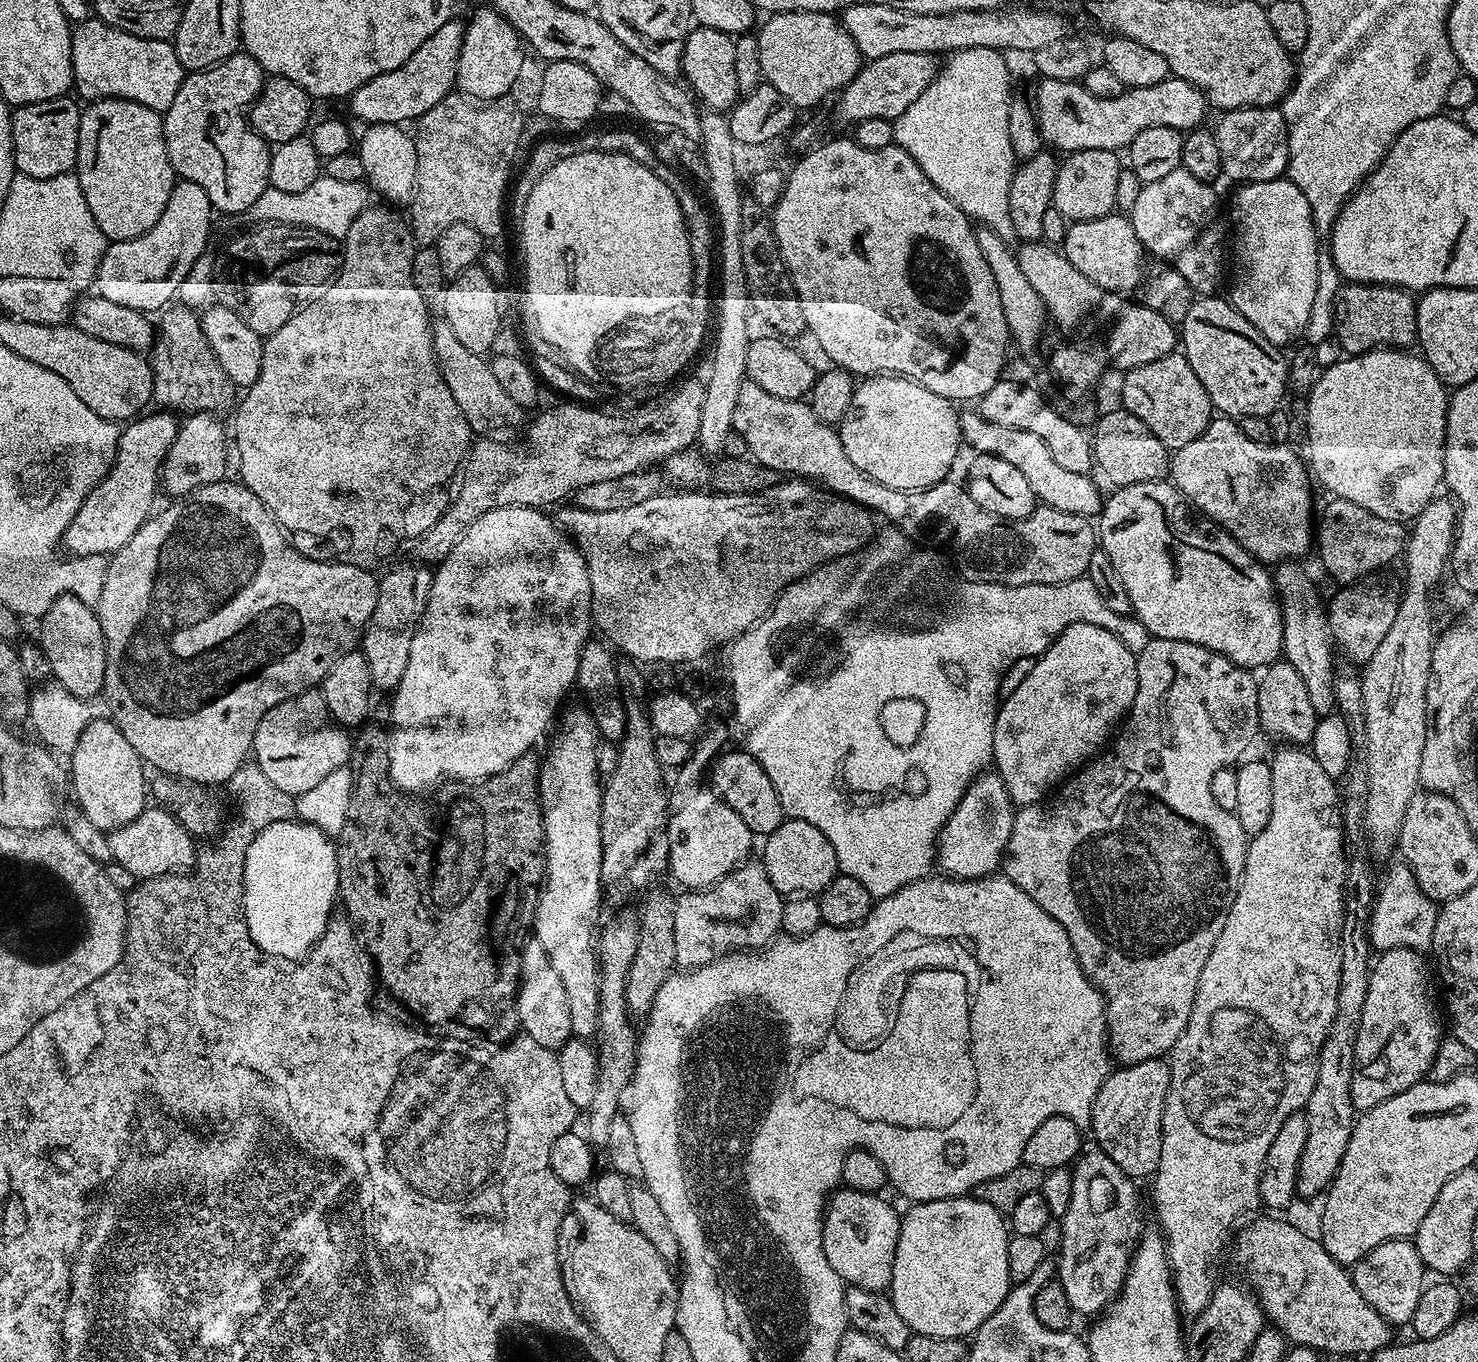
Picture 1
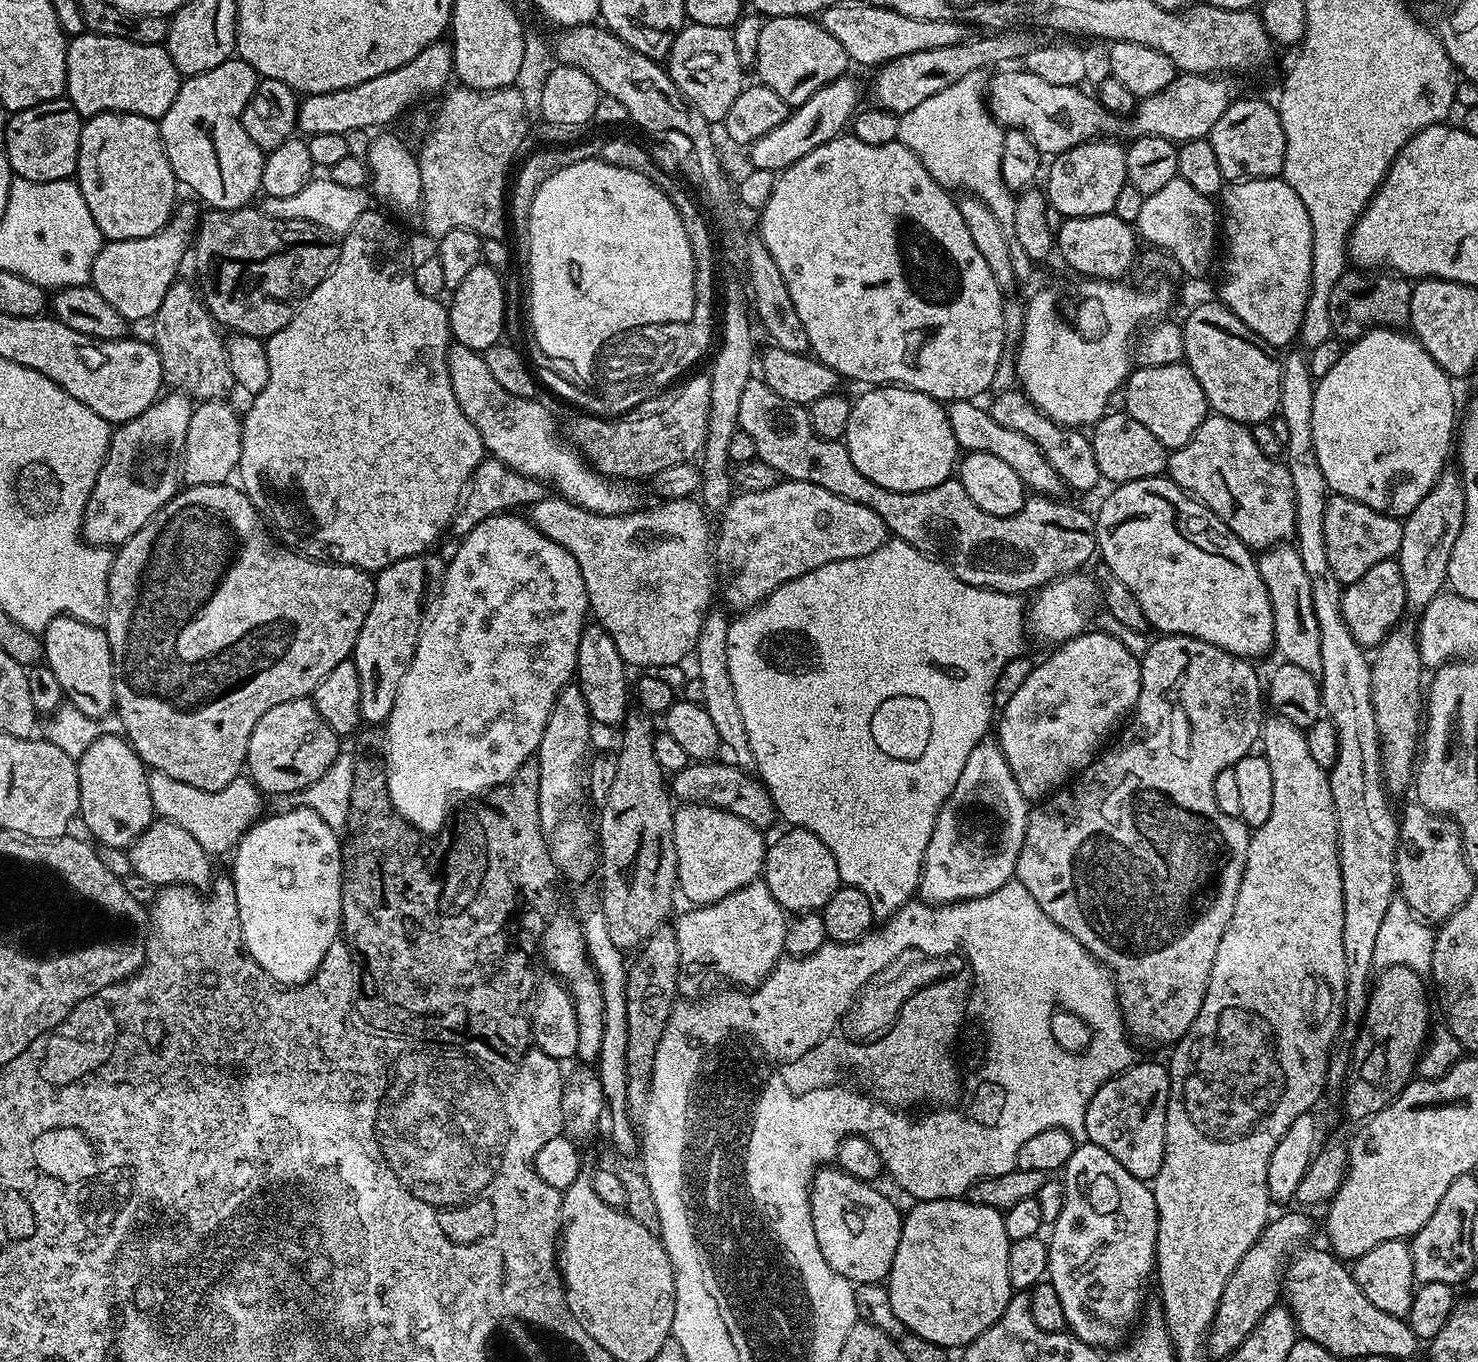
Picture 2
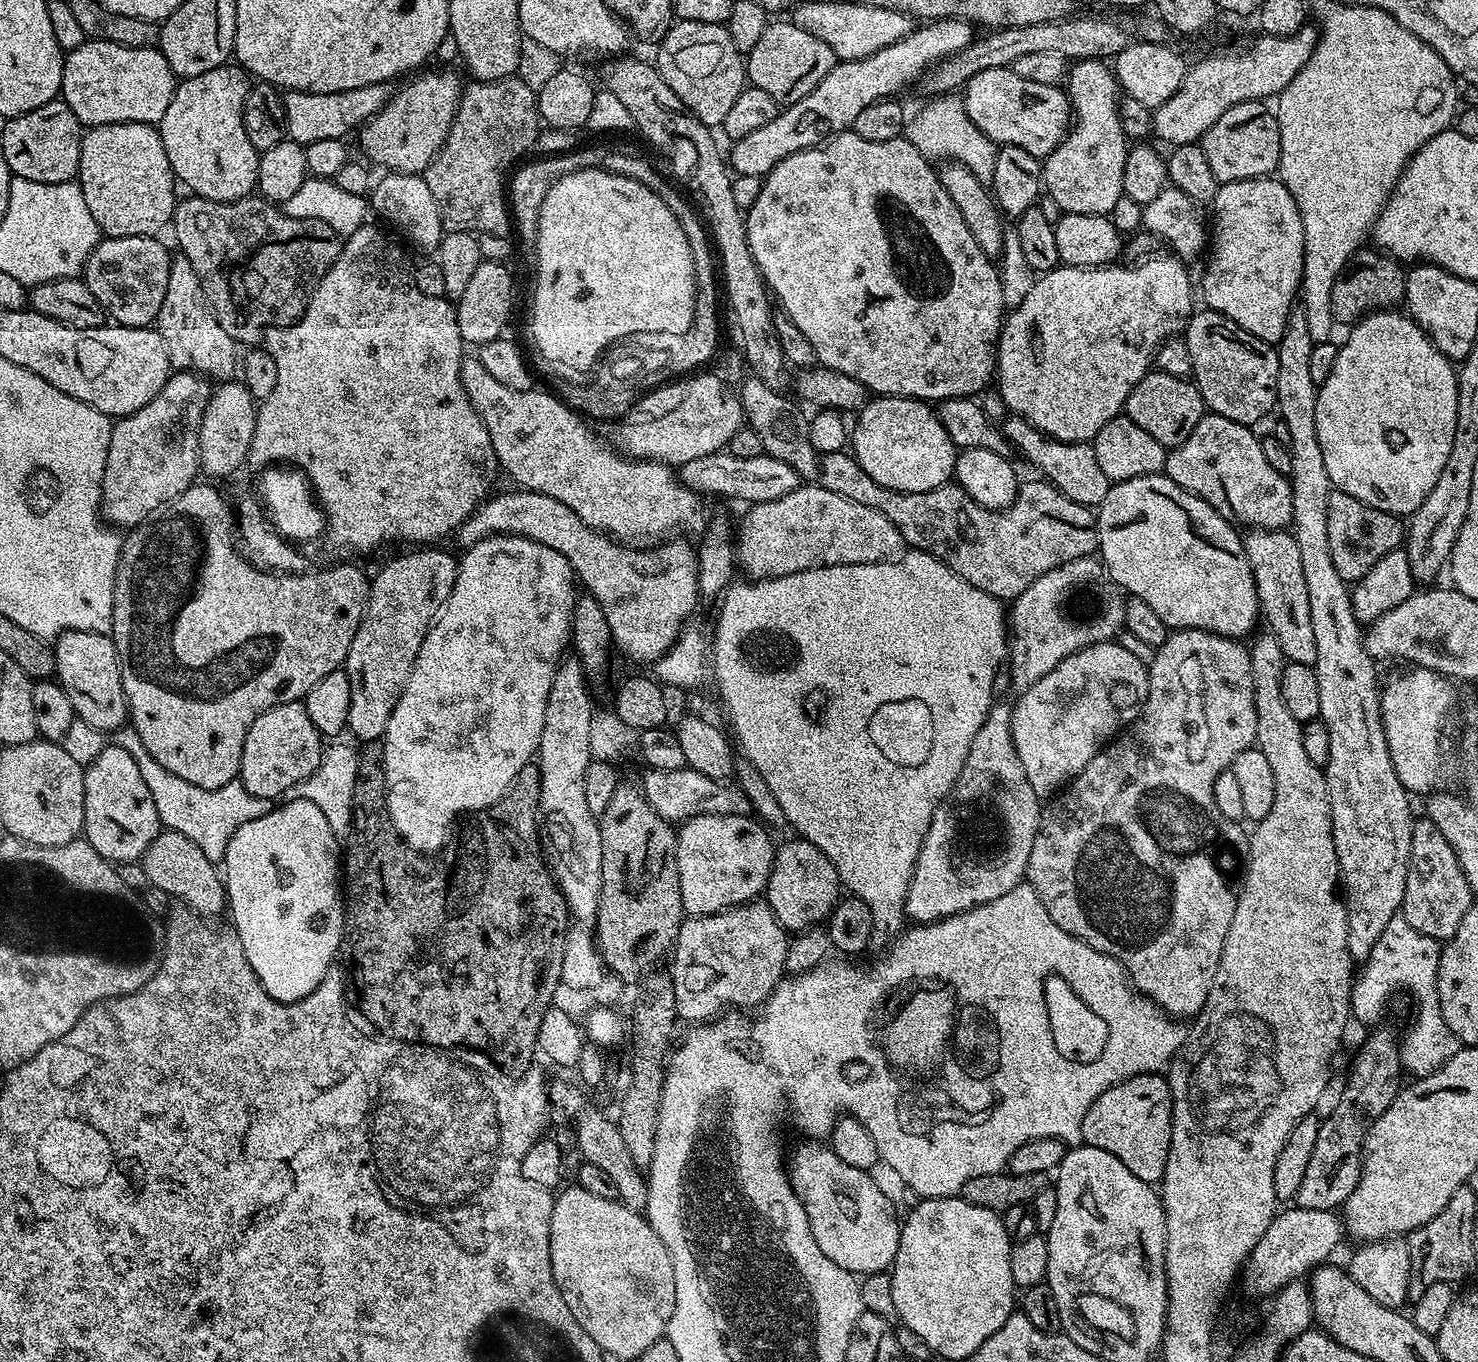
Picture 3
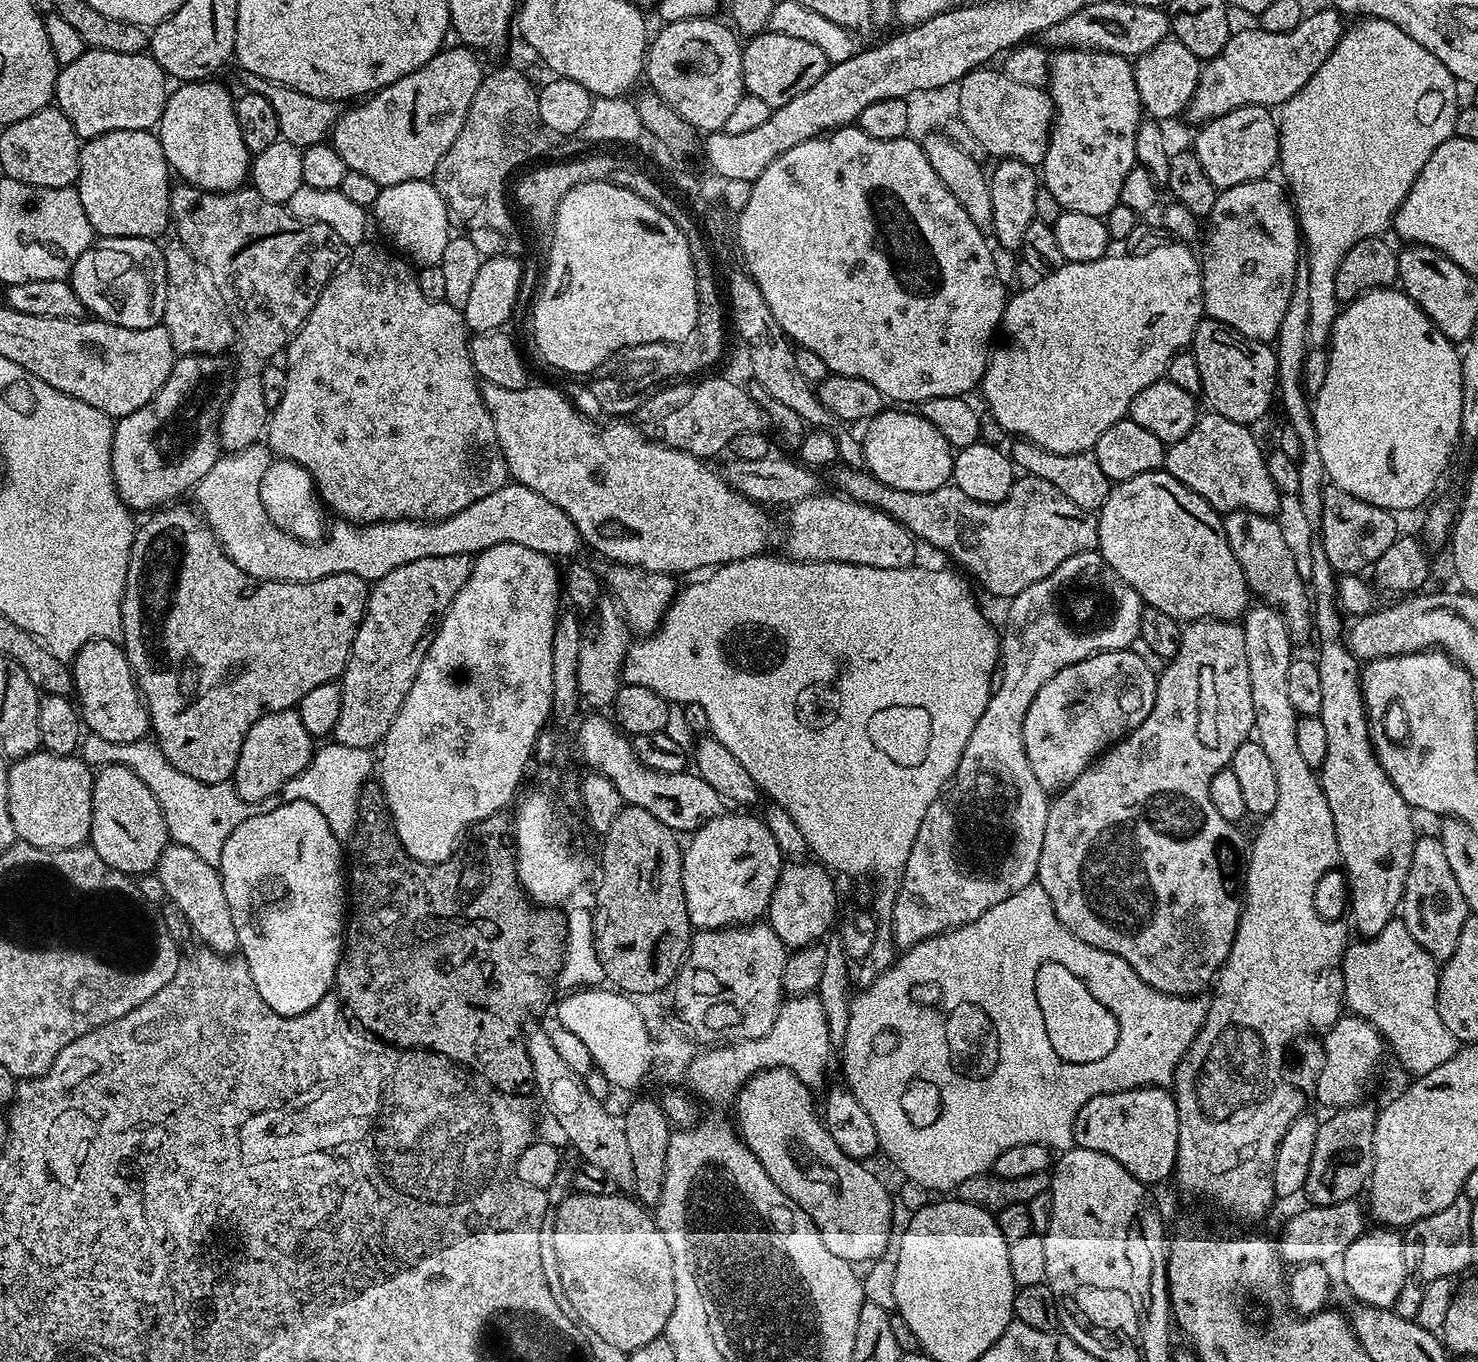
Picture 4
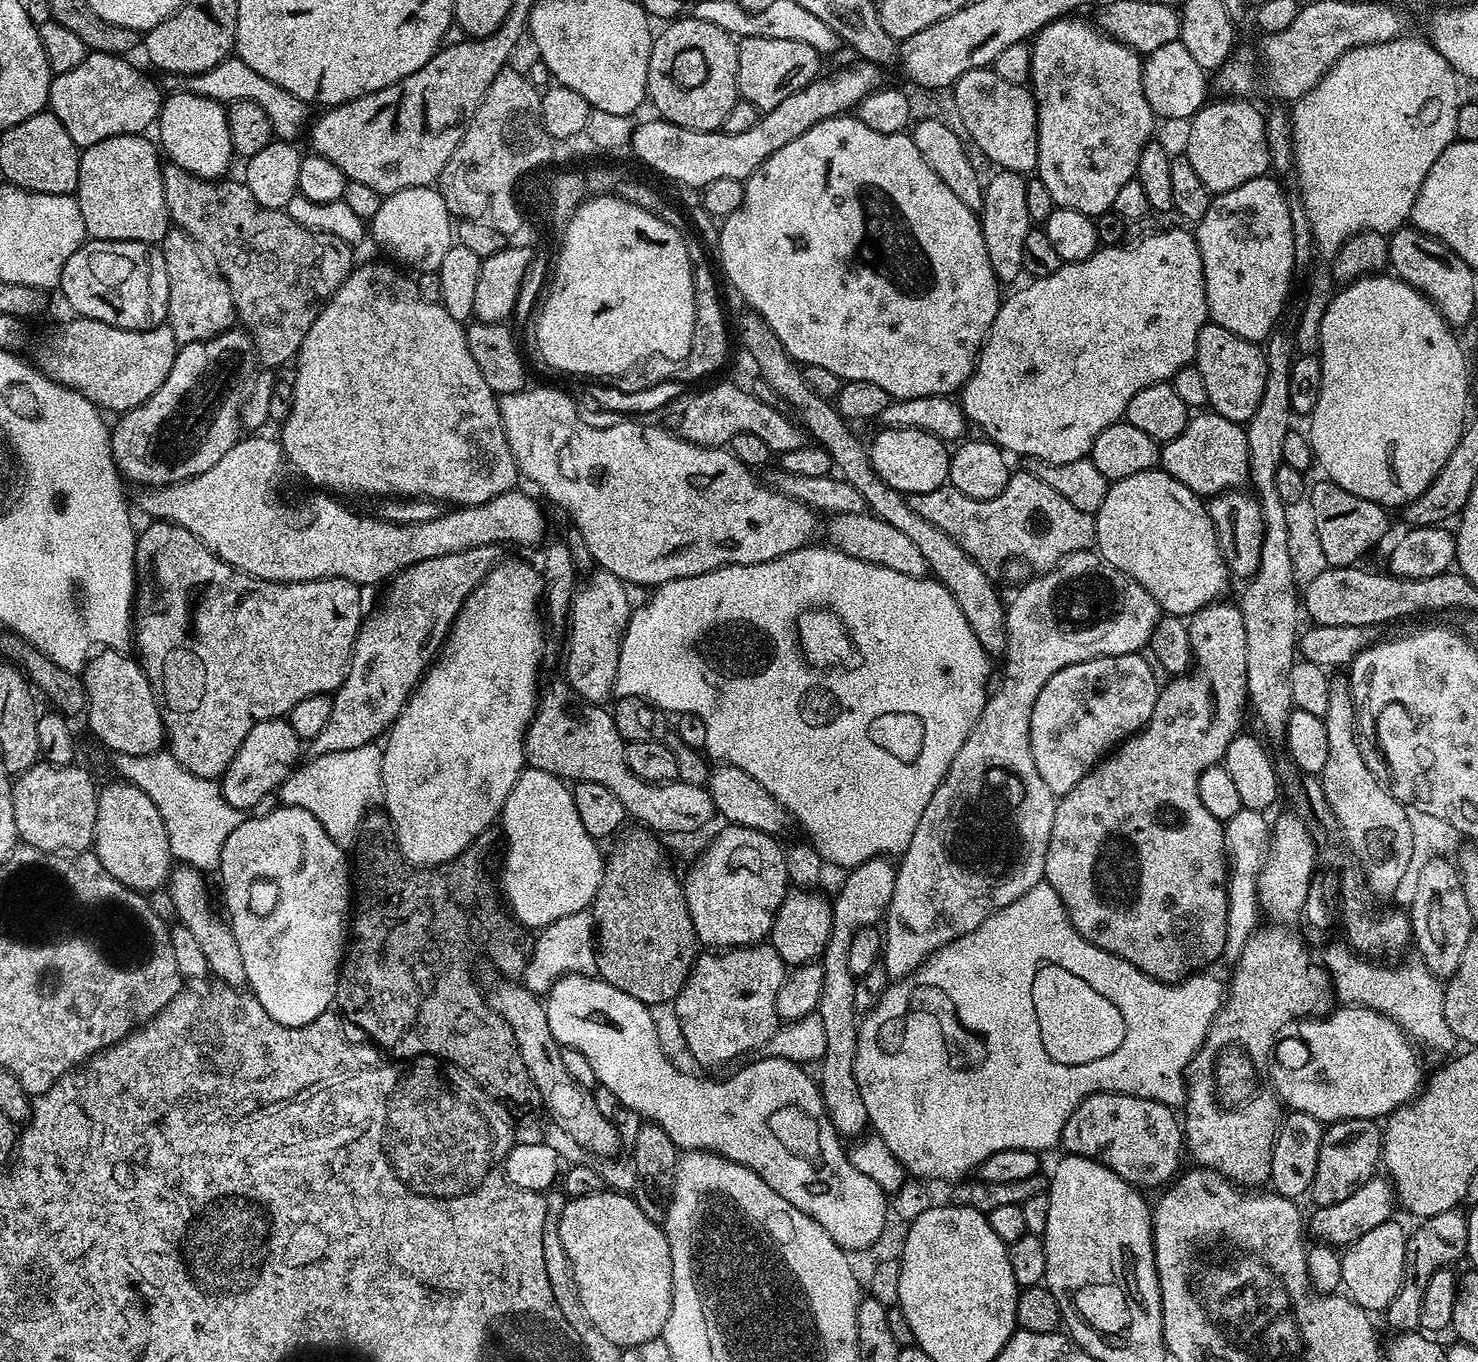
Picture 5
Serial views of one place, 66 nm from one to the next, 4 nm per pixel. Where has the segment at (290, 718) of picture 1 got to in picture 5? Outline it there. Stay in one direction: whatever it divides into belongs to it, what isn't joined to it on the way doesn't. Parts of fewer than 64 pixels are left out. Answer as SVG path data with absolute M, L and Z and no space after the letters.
M287 719L258 722L254 726L254 730L250 730L250 734L246 734L246 742L242 742L242 746L238 746L238 754L234 754L230 766L226 766L223 776L219 777L220 792L226 798L226 802L230 802L230 806L235 808L250 810L262 797L273 795L279 789L280 783L291 772L295 772L301 763L300 748L302 748L302 742L298 738L298 734L294 734L294 726L290 726Z

